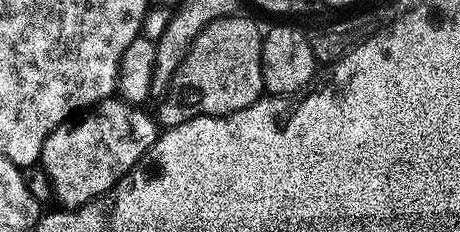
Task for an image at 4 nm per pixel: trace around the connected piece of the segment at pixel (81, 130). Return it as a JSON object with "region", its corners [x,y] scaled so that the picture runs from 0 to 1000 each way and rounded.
{"region":[[[254,414],[228,422],[176,500],[130,530],[109,573],[104,603],[96,603],[87,685],[87,716],[100,737],[102,772],[109,780],[115,849],[126,849],[135,866],[133,884],[146,905],[165,905],[172,888],[189,888],[220,853],[315,672],[322,638],[330,638],[330,621],[343,599],[346,573],[346,530],[328,478],[324,491],[317,466],[270,440]]]}

